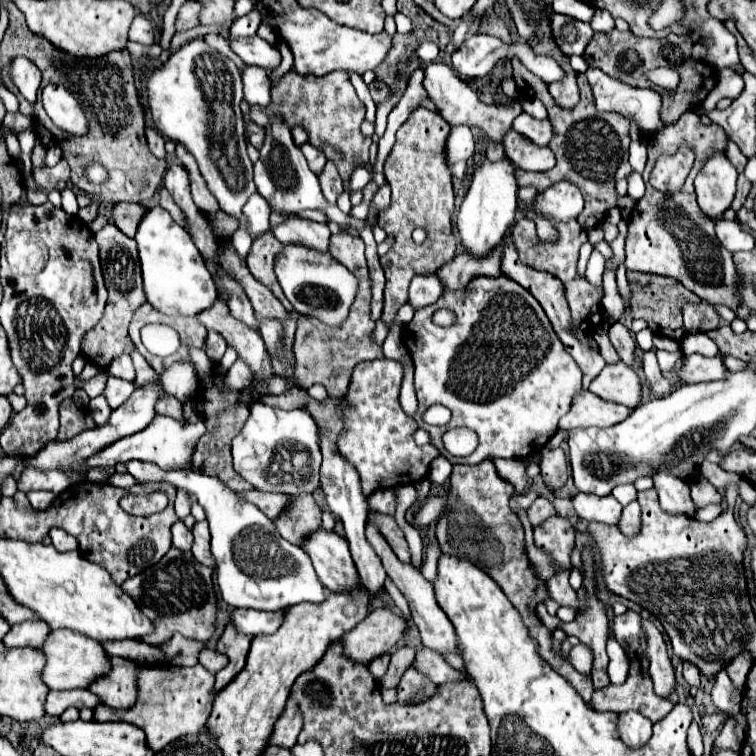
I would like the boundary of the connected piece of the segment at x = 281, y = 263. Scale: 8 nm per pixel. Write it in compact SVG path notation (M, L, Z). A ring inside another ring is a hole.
M284 246L284 252L276 258L276 278L298 314L314 316L328 326L340 326L356 298L358 282L340 262L326 252L314 252L306 246Z

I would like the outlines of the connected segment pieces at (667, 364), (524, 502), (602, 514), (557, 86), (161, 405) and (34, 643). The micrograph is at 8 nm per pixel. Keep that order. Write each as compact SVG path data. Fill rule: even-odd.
M680 346L676 352L662 352L662 350L658 350L656 356L658 356L658 362L660 362L662 372L668 372L668 370L672 370L674 364L682 358L682 346Z
M528 492L528 494L514 496L514 498L510 500L510 508L512 508L514 512L518 512L518 510L528 510L528 508L530 508L530 504L534 502L534 498L536 498L536 496L538 496L536 492Z
M580 492L572 498L572 504L574 504L578 516L588 520L588 522L616 524L618 516L622 512L622 506L616 502L616 498L612 498L612 494L594 496L594 494L582 494Z
M568 74L562 82L550 84L550 94L552 94L552 98L556 100L556 104L560 104L560 106L564 106L564 108L576 106L576 102L580 100L576 76L574 76L574 74Z
M162 398L158 404L156 404L156 412L162 414L162 416L170 416L178 422L186 422L184 416L182 416L182 404L176 400L176 398Z
M22 622L14 624L2 644L6 648L18 648L18 646L30 646L40 648L44 644L44 638L50 634L50 628L46 622Z

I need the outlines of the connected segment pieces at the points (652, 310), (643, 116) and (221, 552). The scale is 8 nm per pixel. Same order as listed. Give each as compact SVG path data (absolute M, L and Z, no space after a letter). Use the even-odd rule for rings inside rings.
M628 272L628 282L632 288L632 300L630 300L632 318L642 318L648 322L648 328L654 334L680 342L686 336L686 330L682 326L680 306L684 306L684 302L700 302L700 298L690 290L686 290L684 286L680 286L680 282L676 282L674 278L666 278L666 276Z
M588 68L586 70L586 78L590 82L590 88L592 88L592 94L594 94L594 100L596 100L596 108L598 110L604 110L604 112L616 112L616 114L622 114L624 118L630 118L634 120L644 132L648 134L656 134L660 130L664 130L668 124L660 118L660 108L662 108L662 96L652 90L652 88L634 88L634 86L628 86L616 78L610 78L608 74L604 74L602 70L598 68Z
M172 472L172 484L196 494L198 504L206 512L212 534L212 554L216 558L218 586L224 602L234 608L254 610L280 610L300 602L324 602L328 590L324 590L320 578L314 572L310 556L292 546L276 532L276 526L258 506L240 498L220 478L200 472Z

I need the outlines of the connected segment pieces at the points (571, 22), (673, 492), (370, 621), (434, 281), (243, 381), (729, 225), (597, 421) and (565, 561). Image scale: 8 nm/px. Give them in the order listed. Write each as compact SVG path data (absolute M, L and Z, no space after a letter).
M554 12L552 14L552 34L558 46L562 48L562 52L572 56L572 54L584 54L588 42L594 36L594 30L586 22Z
M656 472L654 476L654 488L658 490L658 496L660 496L660 506L664 512L672 514L672 516L688 516L688 518L694 518L696 514L696 504L692 502L692 496L690 496L690 486L688 482L672 476L670 472Z
M376 608L342 636L344 654L356 662L370 662L390 652L406 636L406 632L406 618L394 614L390 608Z
M430 274L430 276L416 276L410 284L410 306L414 310L418 308L424 308L424 306L430 306L434 304L440 296L442 296L444 288L442 288L442 282L438 280L436 274Z
M236 360L234 366L226 374L224 388L226 390L244 390L246 386L250 386L250 380L252 380L252 372L248 370L248 366L242 360Z
M720 218L716 222L716 236L720 244L730 250L730 252L740 252L740 250L752 250L754 248L754 238L750 232L746 232L738 220L724 220Z
M580 392L578 396L574 396L570 412L560 418L560 428L562 430L588 428L588 426L608 428L628 418L628 414L632 414L632 410L622 404L606 402L590 392Z
M554 516L554 518L544 520L542 526L534 528L534 542L536 542L536 546L540 546L552 554L554 562L558 564L558 570L572 568L572 564L570 564L572 524L566 518Z

